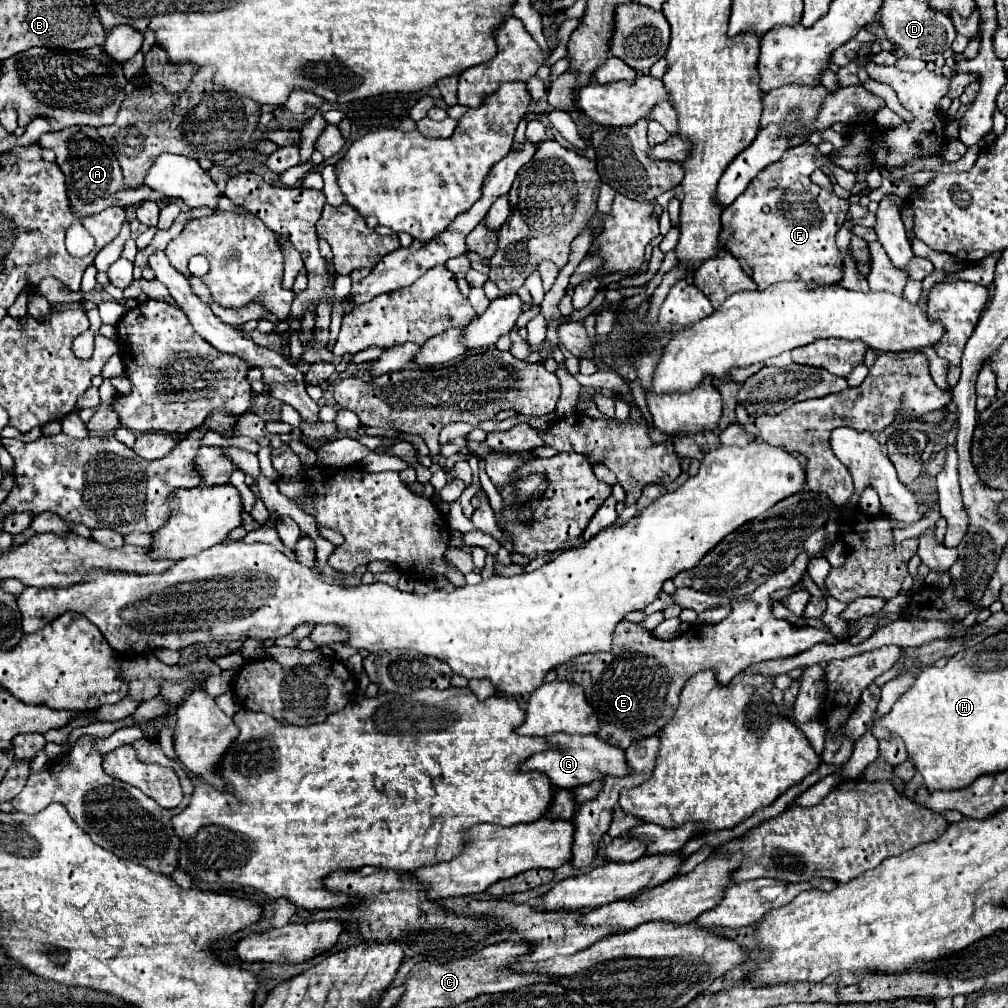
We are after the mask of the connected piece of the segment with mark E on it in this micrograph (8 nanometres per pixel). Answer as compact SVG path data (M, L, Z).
M802 552L788 570L768 578L748 596L732 598L736 606L732 612L718 624L712 626L692 626L686 632L680 632L672 640L660 640L652 632L644 630L640 624L622 620L612 636L612 650L598 654L584 654L568 660L566 664L556 666L560 680L580 684L584 694L594 706L594 712L600 720L600 730L596 736L608 744L626 750L632 742L658 734L678 706L678 696L684 682L702 670L712 670L718 676L718 684L728 684L736 674L748 666L772 658L788 658L800 650L808 650L818 642L838 642L850 636L846 630L840 636L816 628L794 628L786 620L772 616L772 593L784 586L796 586L810 562L808 552Z

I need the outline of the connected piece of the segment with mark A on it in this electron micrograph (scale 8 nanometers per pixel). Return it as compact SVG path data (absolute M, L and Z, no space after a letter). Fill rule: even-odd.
M70 126L56 132L46 132L40 136L38 144L42 148L50 148L56 152L56 164L66 176L72 210L76 210L80 218L84 218L84 214L96 214L104 210L104 206L122 206L122 208L138 206L142 200L150 198L152 190L148 190L146 186L138 186L138 188L124 186L116 152L98 136L96 128Z

